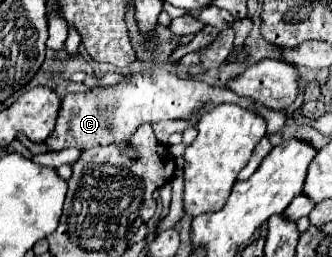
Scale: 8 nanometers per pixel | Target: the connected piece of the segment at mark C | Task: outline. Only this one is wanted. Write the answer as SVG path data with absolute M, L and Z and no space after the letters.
M147 65L141 71L131 71L125 75L123 81L117 85L105 85L89 89L87 93L71 93L61 101L59 117L55 131L47 137L47 145L53 151L61 151L67 147L77 147L81 151L91 149L95 145L105 147L107 143L113 143L129 155L129 159L137 159L137 151L129 147L129 139L133 131L141 123L157 123L167 119L191 119L193 113L199 109L217 107L221 103L235 103L239 107L245 107L249 111L255 111L267 121L267 135L281 133L287 113L285 111L273 111L267 107L257 105L249 97L239 97L233 91L225 87L209 87L205 81L197 79L181 79L173 69L161 67L161 65Z

